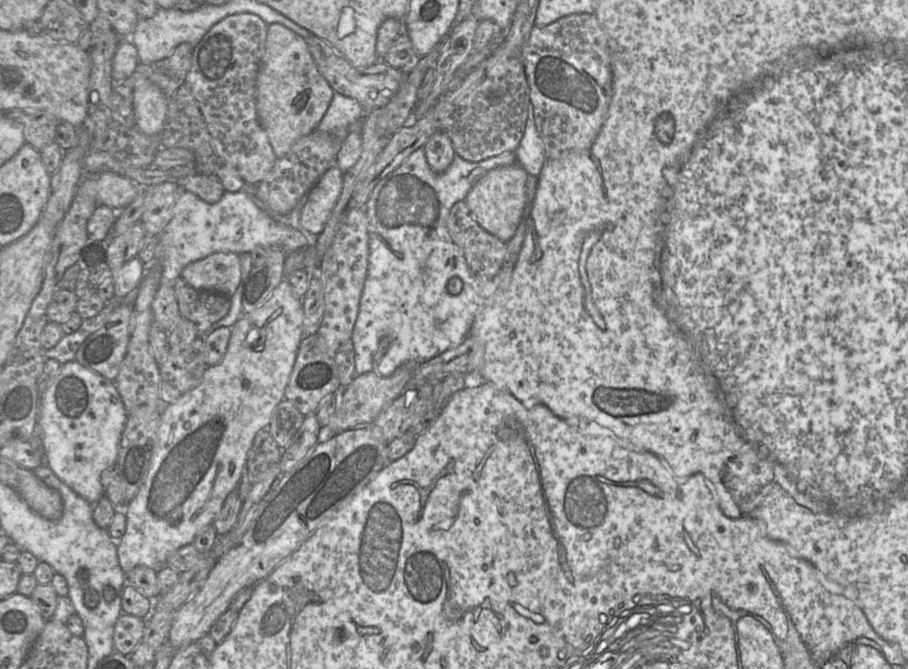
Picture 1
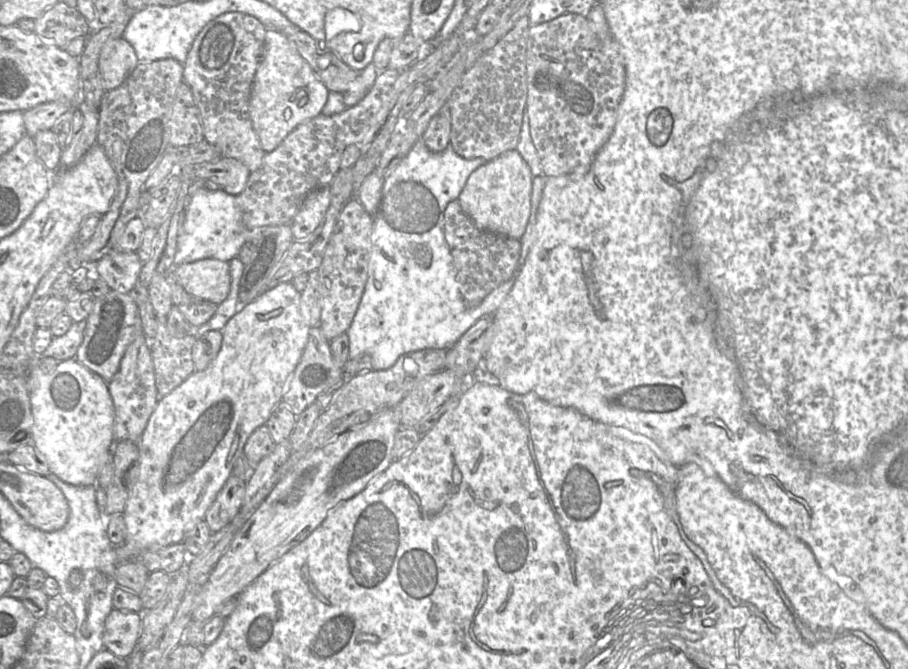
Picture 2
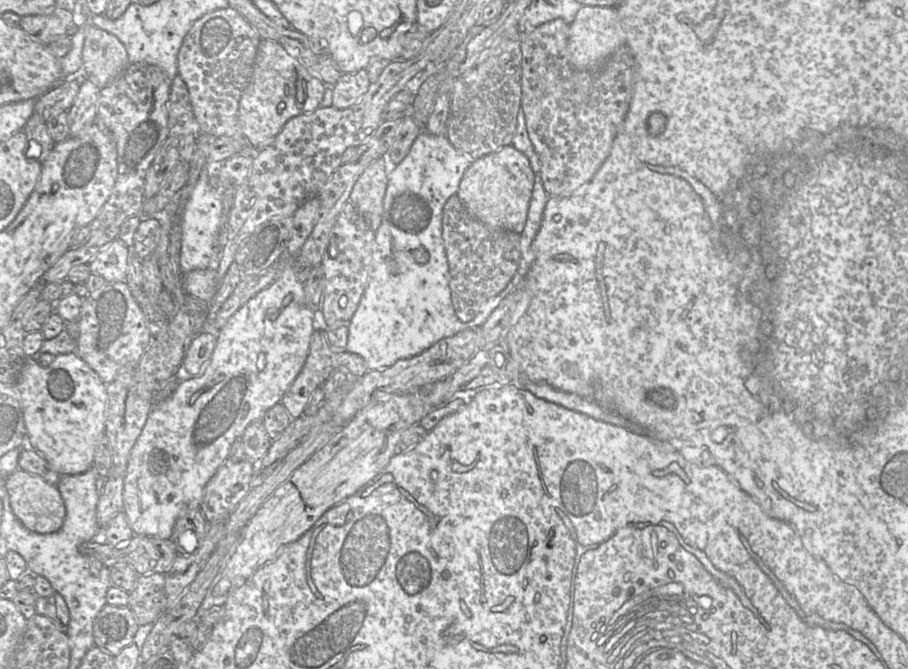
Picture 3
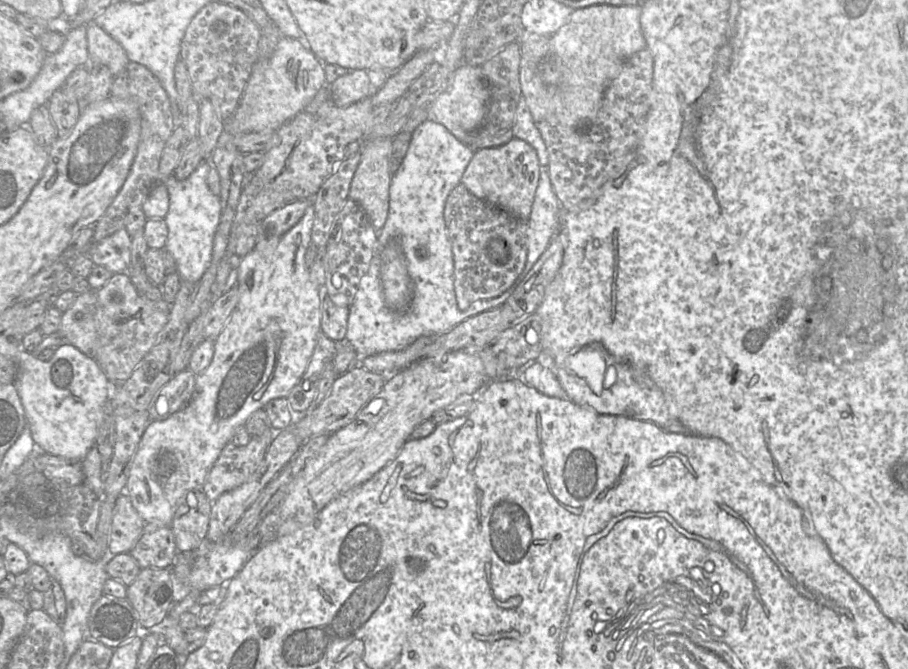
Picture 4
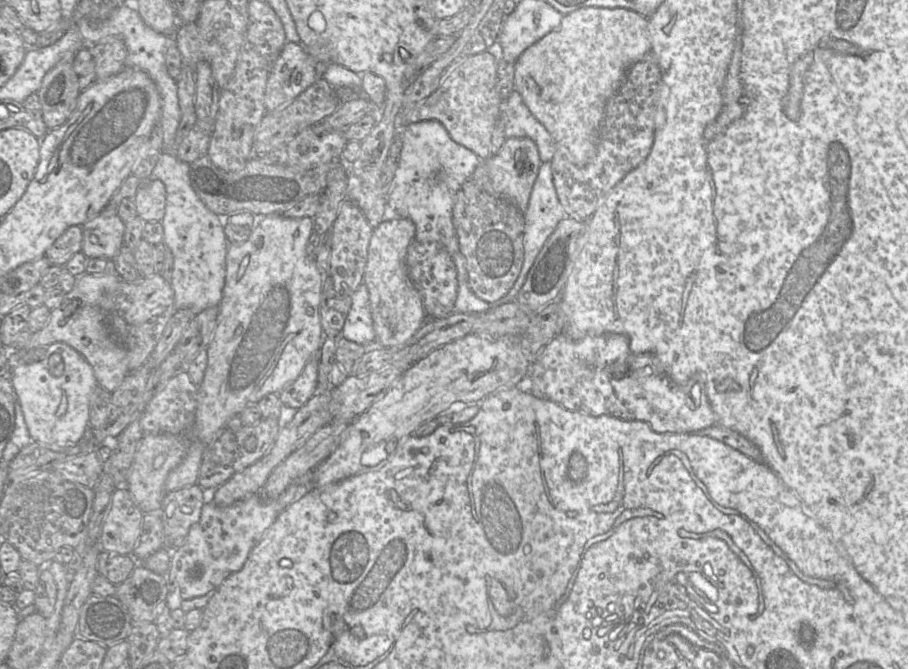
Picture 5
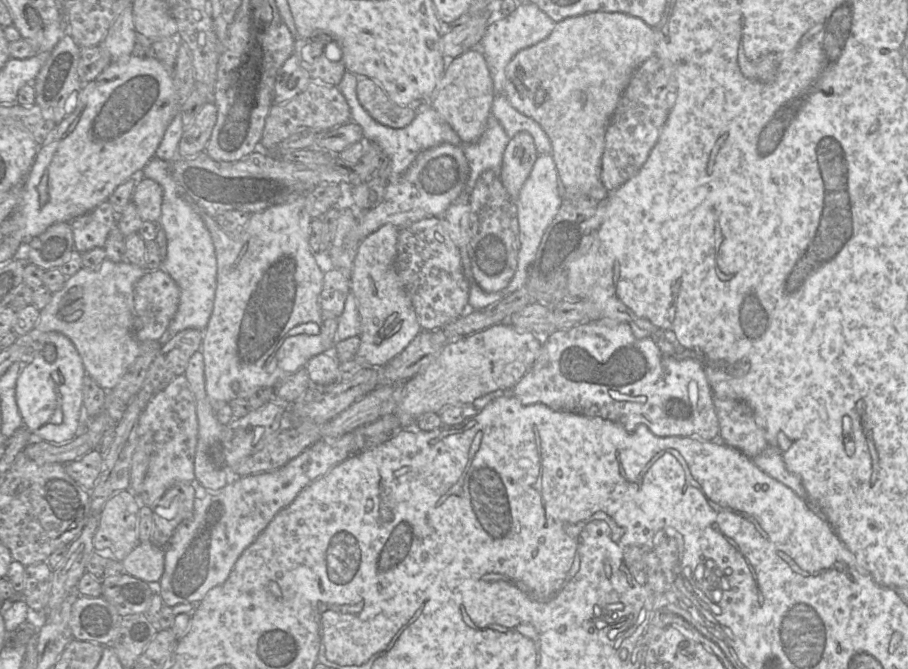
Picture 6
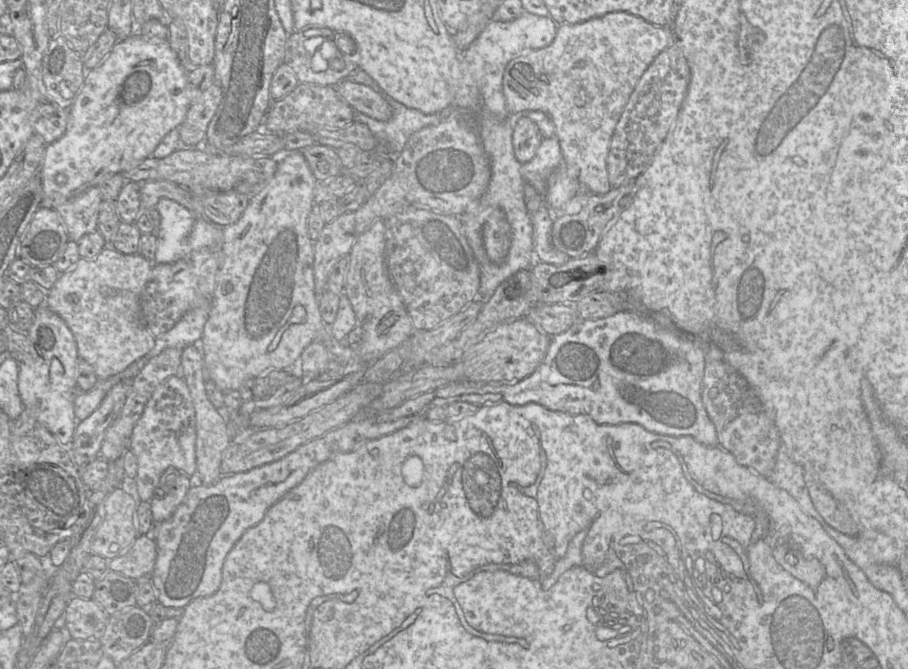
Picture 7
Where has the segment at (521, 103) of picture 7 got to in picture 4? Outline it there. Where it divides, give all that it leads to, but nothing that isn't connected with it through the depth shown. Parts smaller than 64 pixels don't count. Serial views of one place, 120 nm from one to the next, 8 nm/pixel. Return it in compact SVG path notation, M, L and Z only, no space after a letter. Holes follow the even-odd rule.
M596 4L575 9L567 24L550 36L549 54L541 65L544 81L554 86L554 113L562 129L583 130L595 118L603 93L610 82L621 72L624 63L634 53L646 49L640 25L638 6L613 6Z

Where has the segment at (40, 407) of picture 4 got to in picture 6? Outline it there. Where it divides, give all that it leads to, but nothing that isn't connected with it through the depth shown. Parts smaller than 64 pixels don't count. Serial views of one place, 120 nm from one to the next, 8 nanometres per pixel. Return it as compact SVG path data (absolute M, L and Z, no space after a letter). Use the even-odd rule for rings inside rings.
M55 331L40 334L38 339L31 344L31 348L35 351L34 360L24 368L16 383L16 402L24 426L37 440L49 443L68 442L77 434L80 411L83 407L82 388L86 371L82 359L71 340Z

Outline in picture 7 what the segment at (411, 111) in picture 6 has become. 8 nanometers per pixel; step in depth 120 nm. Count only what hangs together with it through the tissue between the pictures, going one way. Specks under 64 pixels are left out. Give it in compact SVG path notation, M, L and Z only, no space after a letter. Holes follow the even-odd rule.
M348 78L338 84L336 89L355 111L381 122L389 121L393 116L392 107L384 95L369 86Z

